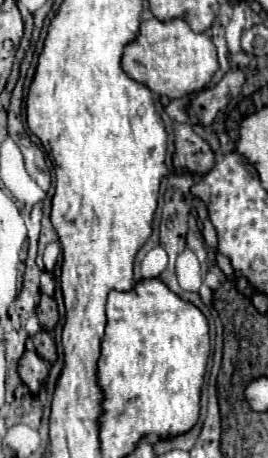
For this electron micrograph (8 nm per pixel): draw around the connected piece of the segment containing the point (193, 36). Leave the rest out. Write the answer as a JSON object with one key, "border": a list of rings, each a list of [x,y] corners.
{"border":[[[155,18],[143,20],[137,40],[125,48],[123,56],[123,70],[131,78],[147,84],[153,92],[169,98],[183,98],[201,92],[211,82],[217,68],[217,50],[209,34],[193,32],[189,24],[181,18],[169,22],[159,22]]]}

